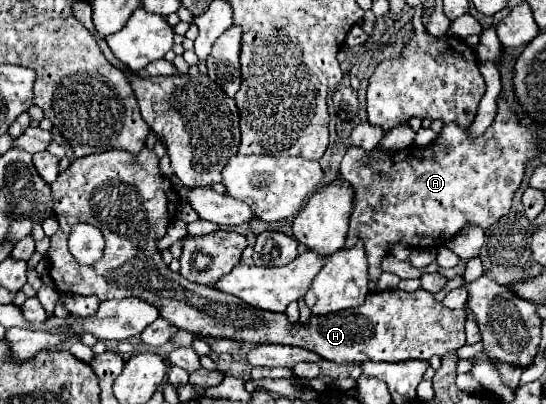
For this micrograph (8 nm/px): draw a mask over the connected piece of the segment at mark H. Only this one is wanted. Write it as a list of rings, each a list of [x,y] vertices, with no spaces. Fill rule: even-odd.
[[[147,146],[141,150],[141,156],[129,156],[129,152],[109,150],[109,152],[99,152],[99,154],[73,160],[73,164],[65,172],[61,172],[59,178],[51,184],[53,212],[59,222],[59,232],[51,236],[47,260],[49,260],[49,276],[59,292],[81,294],[81,296],[95,294],[99,296],[99,300],[133,296],[139,300],[147,300],[149,304],[157,304],[157,308],[161,308],[161,318],[169,320],[171,324],[183,330],[195,332],[197,336],[231,338],[231,340],[249,342],[249,344],[299,346],[335,364],[361,364],[365,360],[371,360],[371,362],[399,362],[399,360],[413,360],[413,358],[429,360],[435,354],[443,356],[447,352],[453,352],[465,346],[465,326],[463,326],[465,310],[445,308],[441,302],[433,298],[431,292],[425,292],[423,288],[415,292],[401,292],[401,290],[373,292],[373,294],[367,294],[365,304],[359,308],[341,310],[337,314],[327,314],[327,316],[311,316],[311,324],[301,326],[301,324],[289,324],[285,314],[265,312],[245,304],[243,300],[237,300],[237,296],[233,294],[225,294],[225,292],[219,292],[217,288],[183,280],[179,274],[169,270],[169,266],[161,258],[161,252],[157,250],[157,240],[165,236],[167,226],[175,218],[177,206],[179,206],[179,196],[173,190],[171,180],[167,180],[167,194],[165,194],[165,178],[161,176],[157,164],[159,164],[157,154],[149,150]],[[77,222],[87,222],[97,226],[105,238],[103,258],[91,266],[79,264],[67,250],[69,232],[73,224]]]

